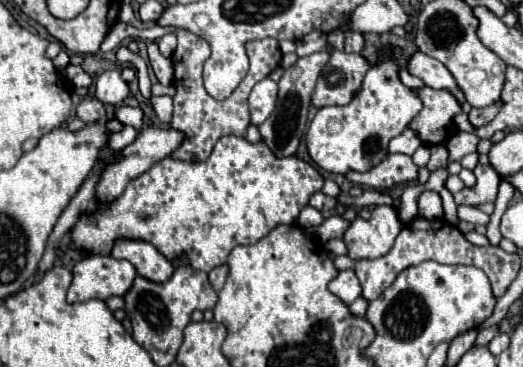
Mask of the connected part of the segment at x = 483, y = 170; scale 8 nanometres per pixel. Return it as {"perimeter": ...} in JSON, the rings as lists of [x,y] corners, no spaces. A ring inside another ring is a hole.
{"perimeter":[[[479,164],[475,170],[477,176],[477,186],[475,188],[463,188],[461,192],[453,194],[457,204],[467,204],[467,206],[477,206],[483,202],[495,202],[497,190],[499,190],[499,174],[491,166]]]}

